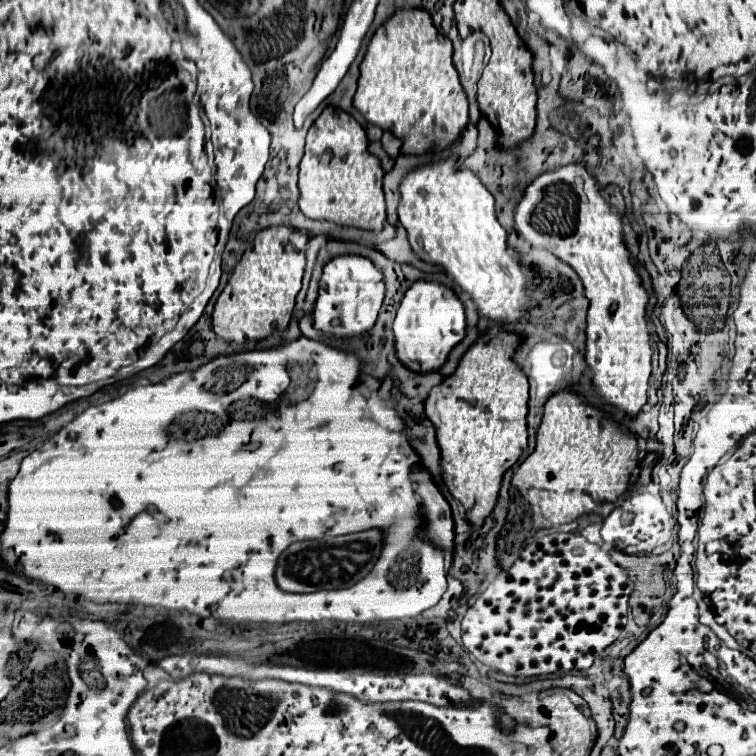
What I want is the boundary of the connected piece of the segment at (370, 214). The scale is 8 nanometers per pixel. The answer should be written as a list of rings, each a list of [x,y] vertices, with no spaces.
[[[325,106],[321,116],[313,122],[305,156],[299,170],[299,208],[311,220],[329,220],[341,226],[379,232],[385,222],[383,198],[383,168],[379,158],[367,152],[365,128],[347,112],[335,106]]]

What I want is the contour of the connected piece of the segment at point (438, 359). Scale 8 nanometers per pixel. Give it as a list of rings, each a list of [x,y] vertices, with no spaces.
[[[417,280],[403,296],[393,324],[399,360],[417,372],[439,370],[449,352],[465,338],[465,308],[453,290],[439,282]]]

